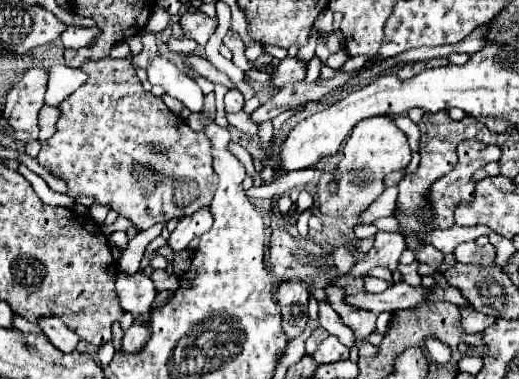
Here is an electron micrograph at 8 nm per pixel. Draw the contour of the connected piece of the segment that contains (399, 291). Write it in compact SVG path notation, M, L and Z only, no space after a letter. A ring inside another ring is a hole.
M394 283L390 285L386 291L382 293L366 293L366 291L356 291L356 293L348 293L344 297L344 303L356 307L356 309L364 309L364 311L372 311L372 313L394 313L394 311L402 311L402 309L410 309L416 305L424 303L428 289L420 287L412 287L406 283Z

